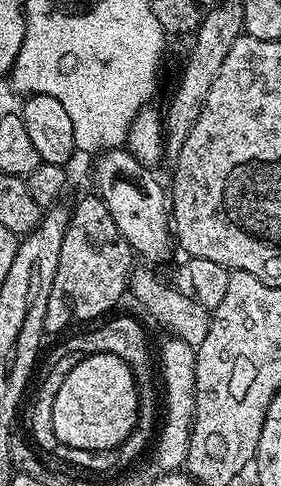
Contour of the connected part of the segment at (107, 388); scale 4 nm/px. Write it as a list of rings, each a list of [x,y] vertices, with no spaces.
[[[88,354],[68,372],[60,392],[56,392],[48,425],[54,429],[55,443],[101,451],[121,447],[137,419],[138,385],[128,364],[110,354]]]

